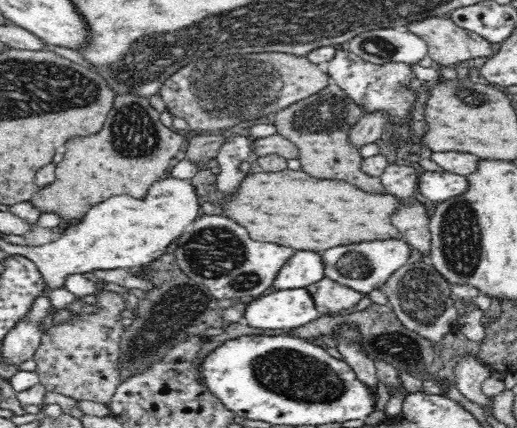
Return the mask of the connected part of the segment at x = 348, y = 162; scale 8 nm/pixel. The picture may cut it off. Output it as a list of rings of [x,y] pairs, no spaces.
[[[330,82],[318,93],[271,114],[271,123],[276,128],[276,134],[297,147],[300,171],[316,179],[344,181],[354,184],[360,191],[384,195],[387,193],[386,186],[380,183],[380,176],[371,176],[364,172],[359,147],[350,142],[350,133],[364,114],[362,106],[345,95],[338,84]]]

